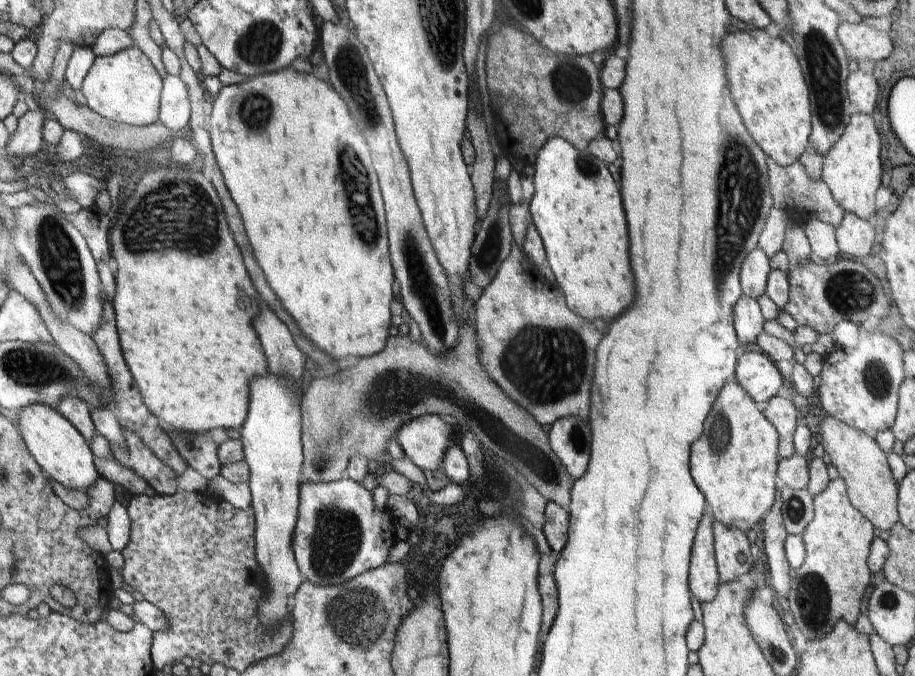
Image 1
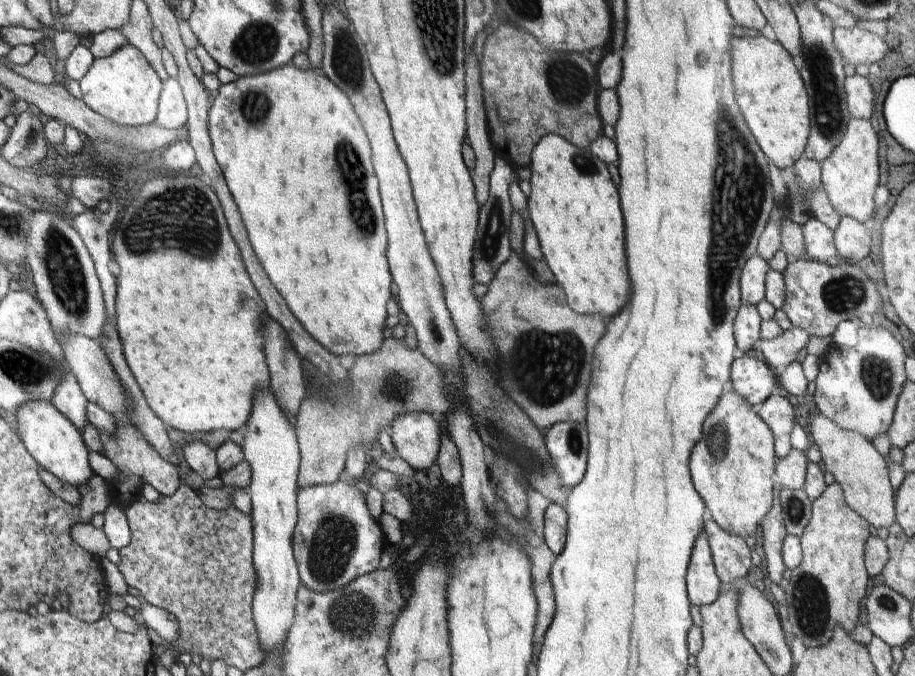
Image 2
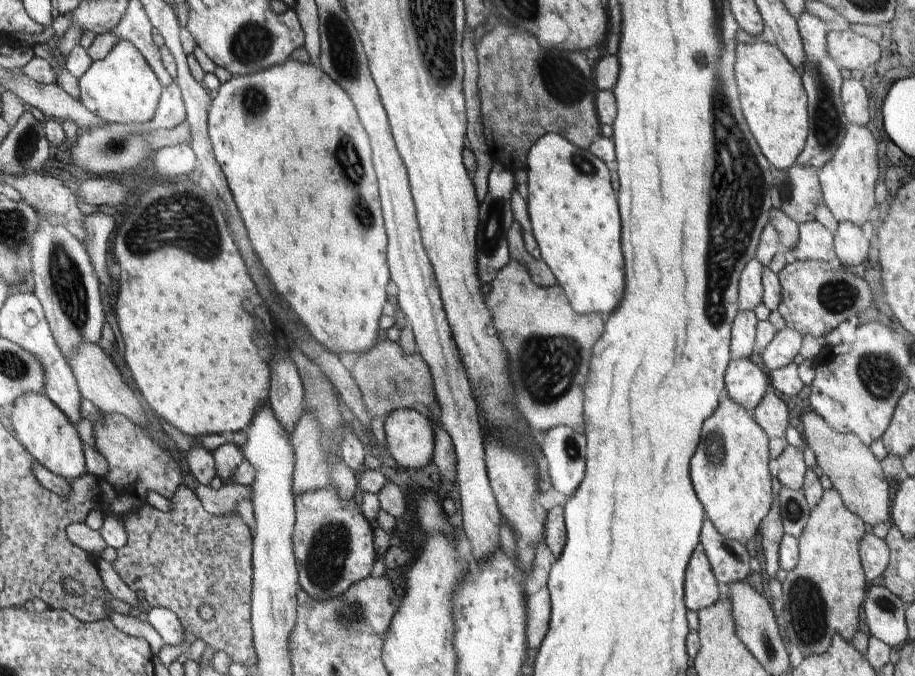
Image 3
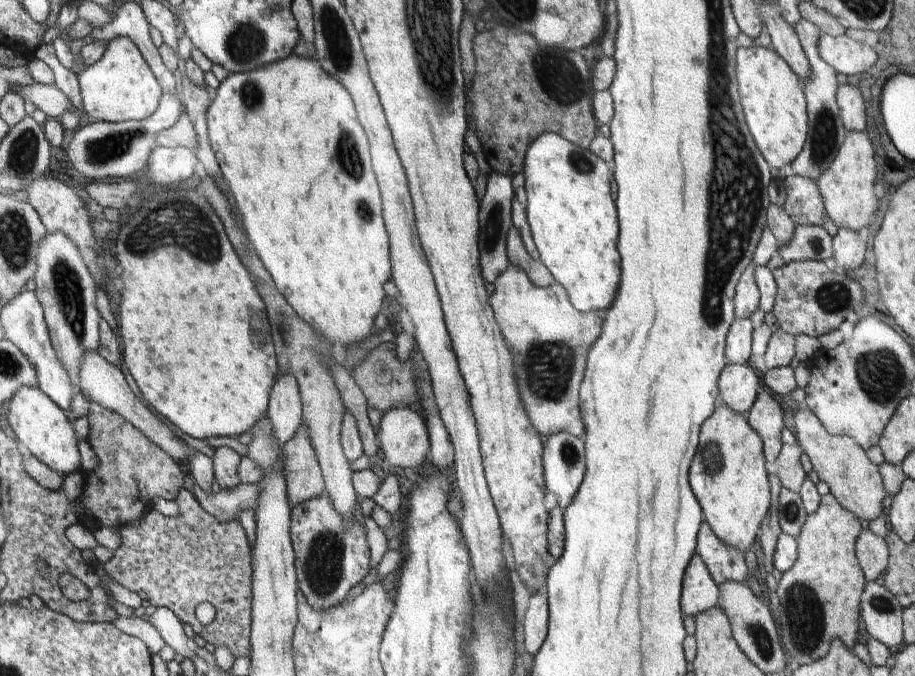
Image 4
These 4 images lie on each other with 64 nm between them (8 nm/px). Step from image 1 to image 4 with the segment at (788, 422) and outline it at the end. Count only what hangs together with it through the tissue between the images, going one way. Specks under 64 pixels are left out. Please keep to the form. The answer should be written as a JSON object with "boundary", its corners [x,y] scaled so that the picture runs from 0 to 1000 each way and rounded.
{"boundary":[[[827,574],[827,589],[821,607],[814,612],[819,633],[832,645],[832,660],[834,660],[834,678],[836,683],[847,683],[847,678],[854,669],[854,636],[856,630],[856,607],[851,595],[847,595],[836,574]]]}

